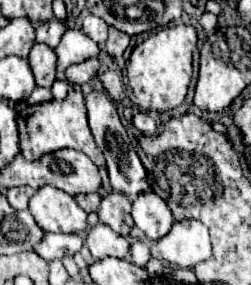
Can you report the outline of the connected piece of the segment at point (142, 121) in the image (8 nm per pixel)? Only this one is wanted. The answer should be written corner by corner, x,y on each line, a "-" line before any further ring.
136,112
132,116
132,124
134,124
134,128
138,128
146,136
154,134
154,130
156,130
156,122
148,114
144,114
144,112

